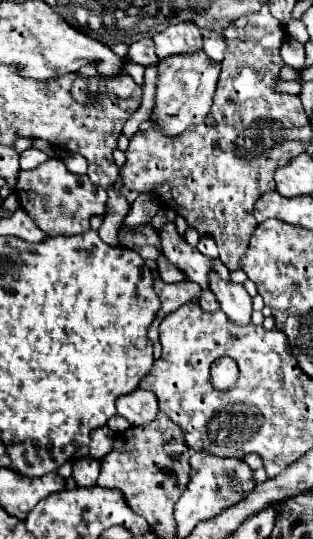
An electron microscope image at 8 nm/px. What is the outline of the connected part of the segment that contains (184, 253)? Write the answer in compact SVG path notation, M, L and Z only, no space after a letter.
M167 223L161 229L157 229L159 239L161 239L161 249L165 257L175 263L179 269L187 273L187 277L195 283L199 283L203 289L209 287L209 269L215 269L221 279L229 281L229 271L219 259L211 259L201 255L195 247L187 245L183 237L177 233L175 223Z

